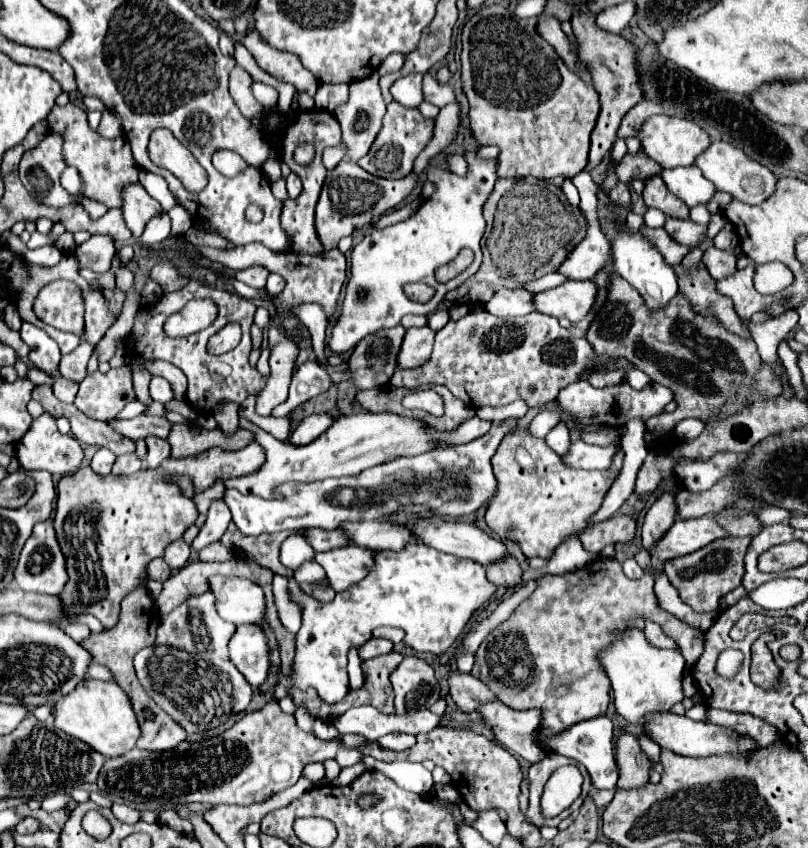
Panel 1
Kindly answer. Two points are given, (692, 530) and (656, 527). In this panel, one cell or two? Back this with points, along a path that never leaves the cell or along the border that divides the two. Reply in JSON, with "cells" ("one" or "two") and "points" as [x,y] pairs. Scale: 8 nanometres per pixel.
{"cells":"two","points":[[654,555],[655,546],[663,540],[664,535],[675,523],[675,520]]}

